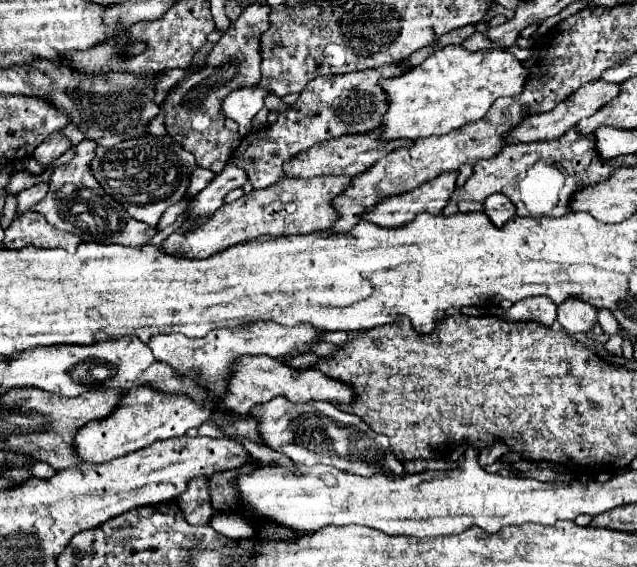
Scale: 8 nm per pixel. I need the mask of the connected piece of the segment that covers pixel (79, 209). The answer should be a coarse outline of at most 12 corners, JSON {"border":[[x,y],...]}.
{"border":[[82,140],[54,168],[34,206],[82,242],[148,244],[134,220],[90,174],[96,144]]}

